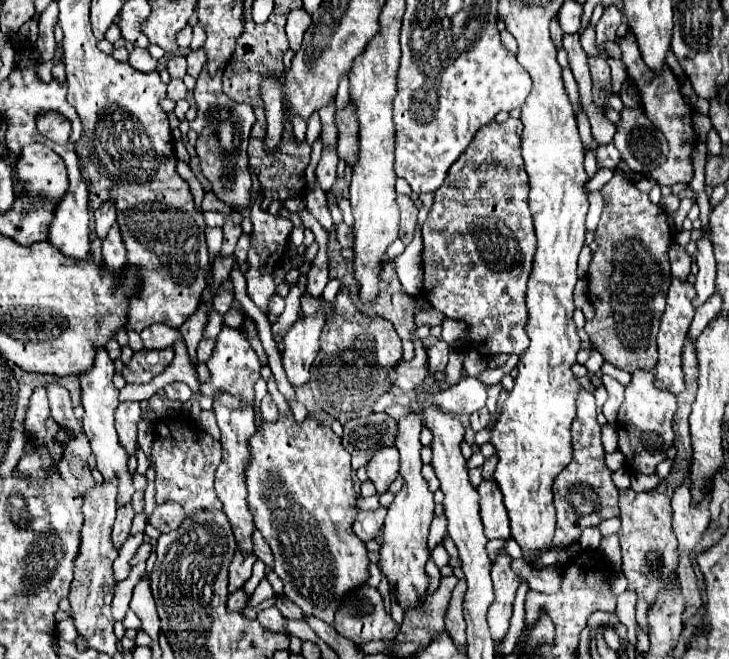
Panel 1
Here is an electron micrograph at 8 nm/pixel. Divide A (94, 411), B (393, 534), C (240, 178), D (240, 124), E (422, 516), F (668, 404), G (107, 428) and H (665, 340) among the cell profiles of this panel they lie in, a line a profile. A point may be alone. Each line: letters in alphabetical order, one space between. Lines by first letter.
A G
B E
C D
F
H

